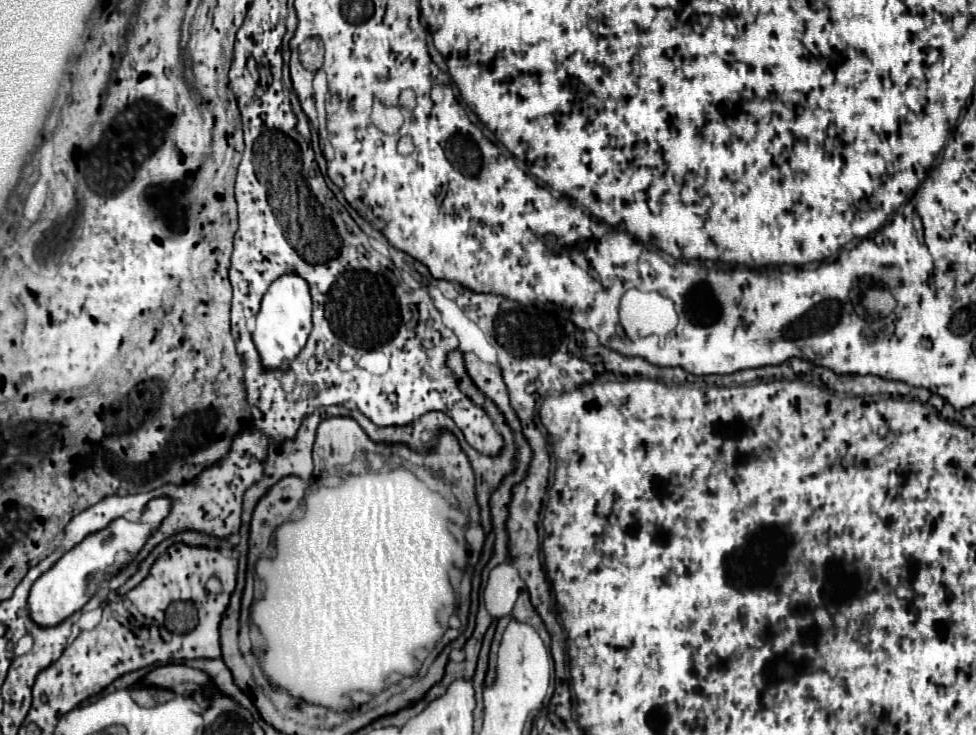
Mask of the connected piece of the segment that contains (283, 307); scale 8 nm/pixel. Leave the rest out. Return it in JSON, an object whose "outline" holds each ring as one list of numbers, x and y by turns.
{"outline":[[285,272,269,286,263,296,261,310,257,314,257,328,253,330,253,342,259,350,261,362,267,368,281,368,285,358,295,358,307,342,311,332,311,292,309,284,295,272]]}

